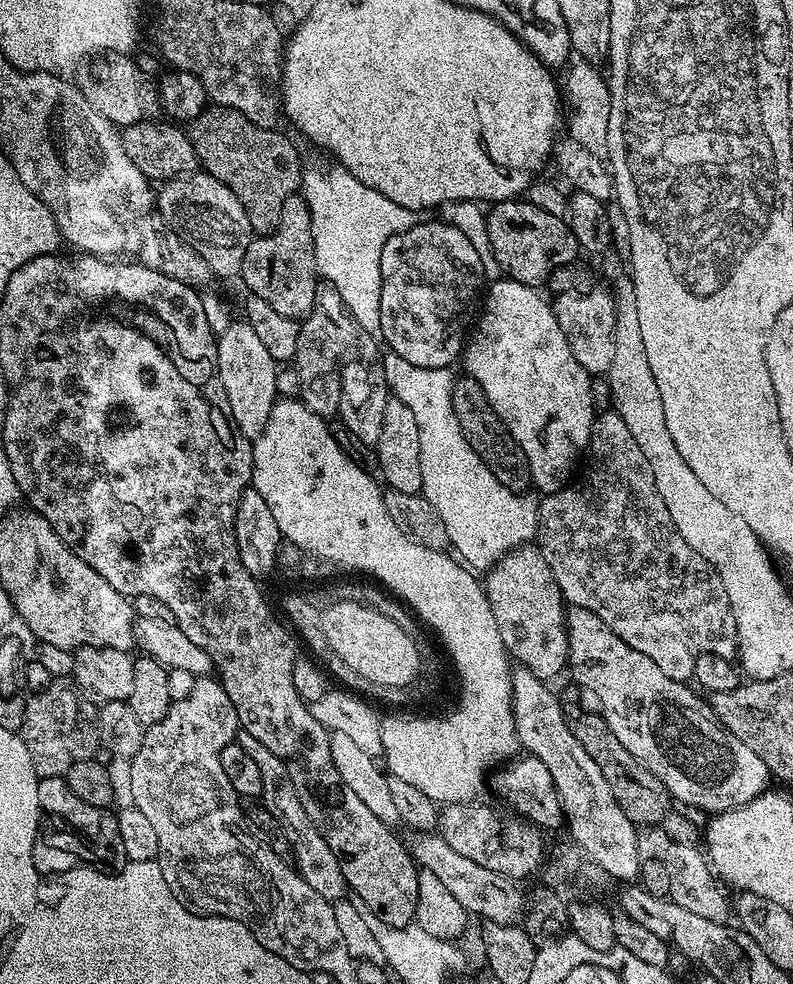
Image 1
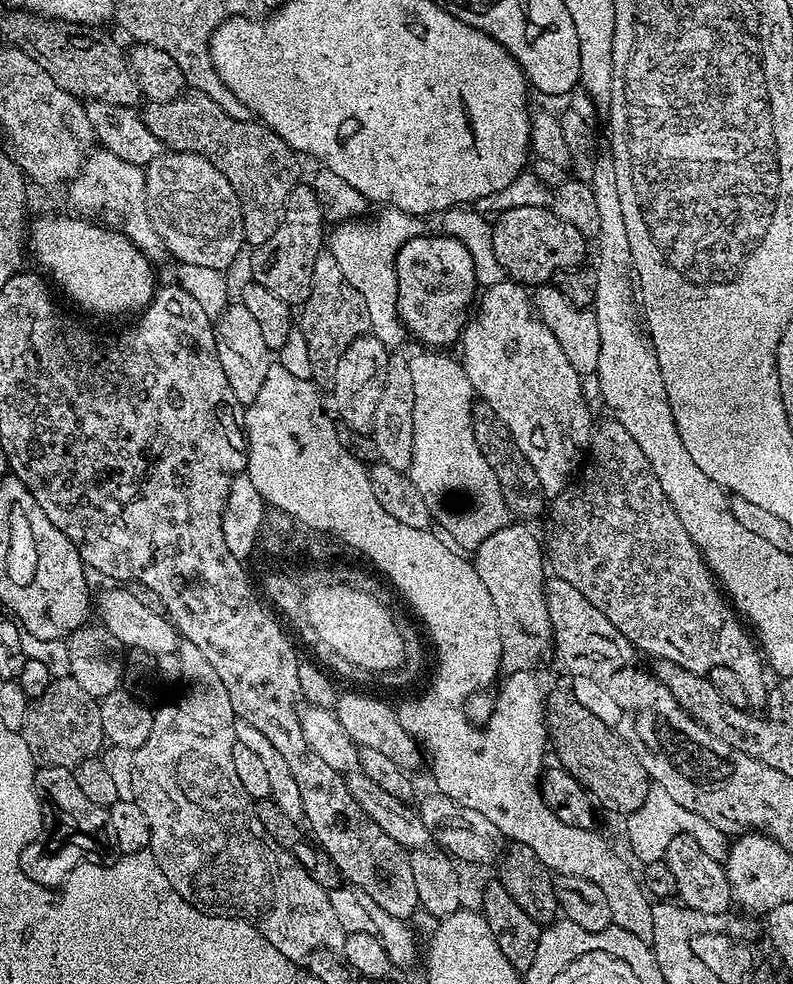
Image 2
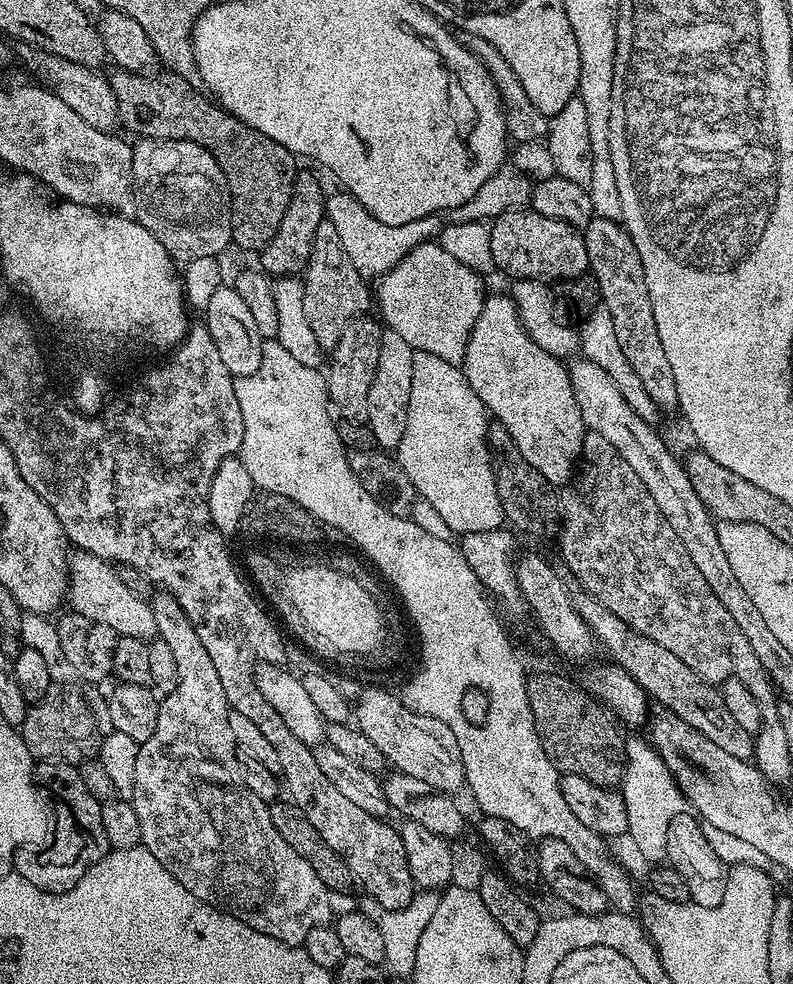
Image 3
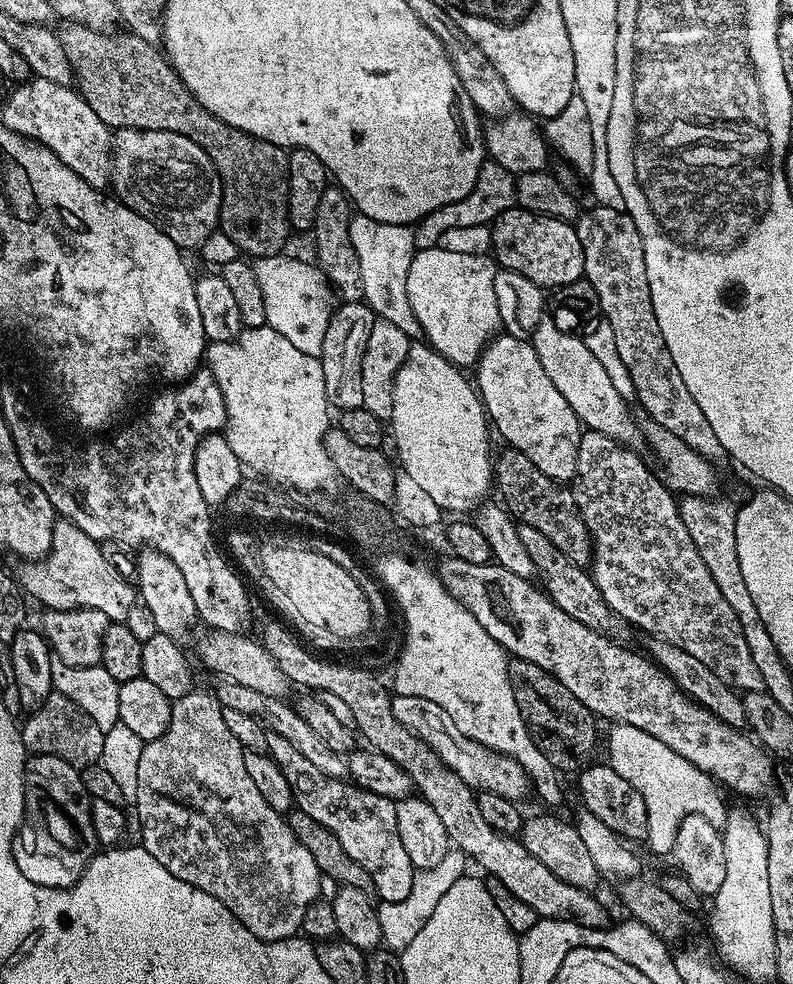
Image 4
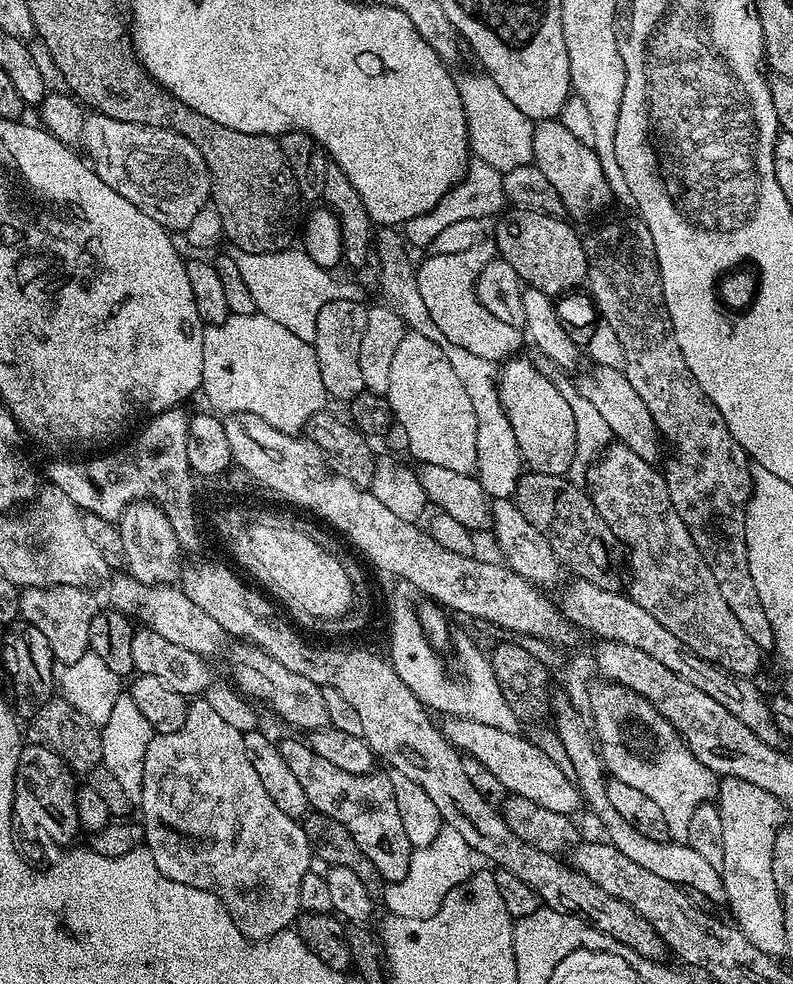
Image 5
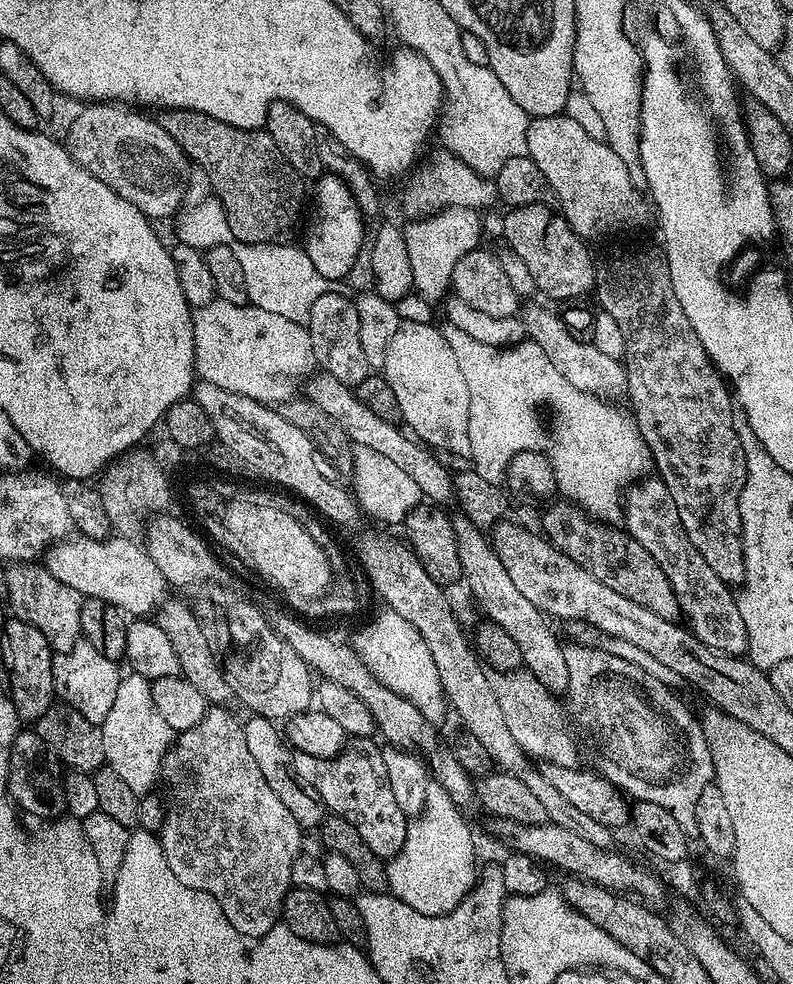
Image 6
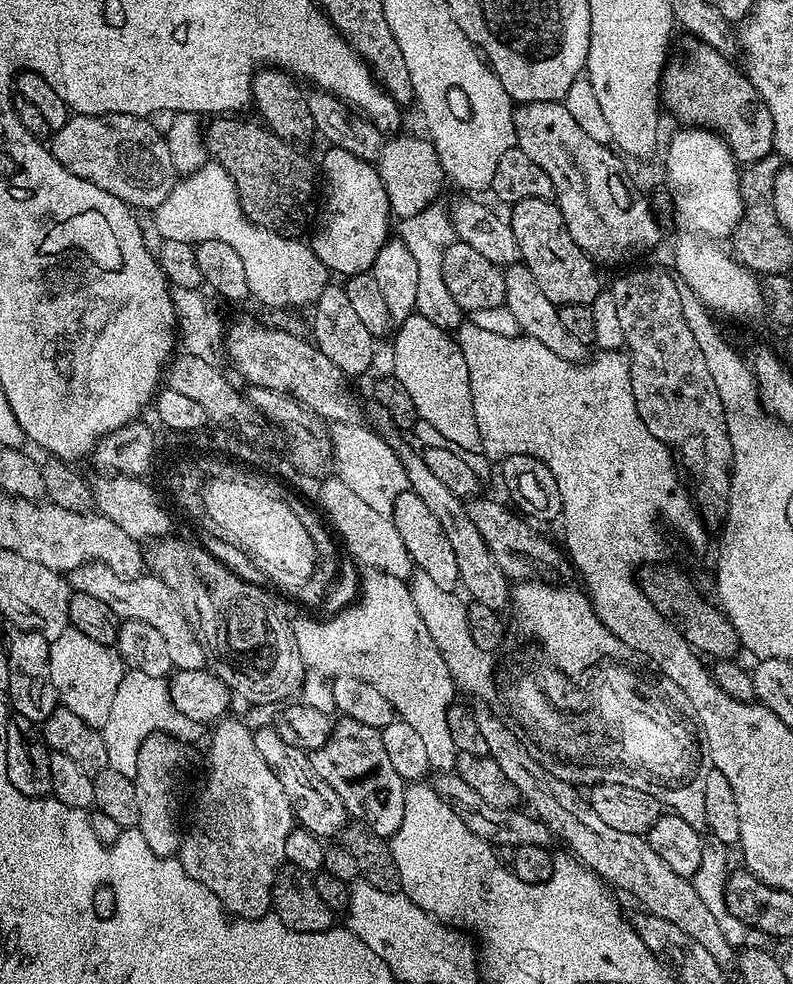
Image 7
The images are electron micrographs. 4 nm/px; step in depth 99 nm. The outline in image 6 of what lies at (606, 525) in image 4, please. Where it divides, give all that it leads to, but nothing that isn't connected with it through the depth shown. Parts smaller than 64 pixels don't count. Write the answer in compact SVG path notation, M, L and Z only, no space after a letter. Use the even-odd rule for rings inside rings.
M648 474L643 478L627 485L622 496L622 524L633 540L642 542L650 554L654 554L654 562L662 568L662 574L670 578L670 586L676 595L676 601L680 607L680 615L688 631L694 633L698 642L710 646L716 652L724 656L743 657L748 651L748 635L746 634L746 622L742 622L742 614L736 605L736 596L733 589L710 570L710 562L698 554L694 542L690 542L690 534L686 534L686 526L682 526L682 518L678 518L678 506L674 506L674 498L670 490L661 482L659 475Z

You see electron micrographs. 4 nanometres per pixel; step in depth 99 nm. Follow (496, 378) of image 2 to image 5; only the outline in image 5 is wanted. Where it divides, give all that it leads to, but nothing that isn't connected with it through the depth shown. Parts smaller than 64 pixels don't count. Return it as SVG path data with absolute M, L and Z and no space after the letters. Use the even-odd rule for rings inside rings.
M513 358L498 372L500 404L514 430L520 458L531 471L542 474L565 475L576 459L576 423L570 402L562 398L552 376L543 376L528 360Z

